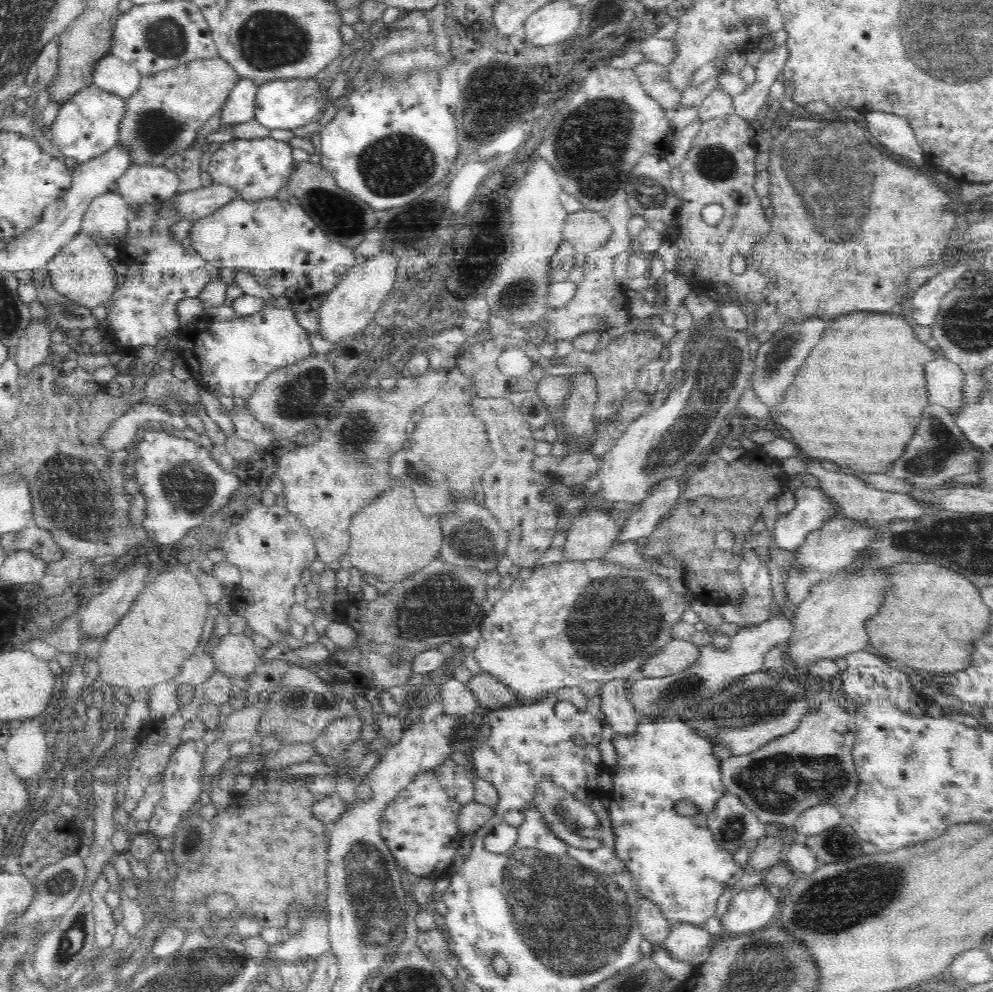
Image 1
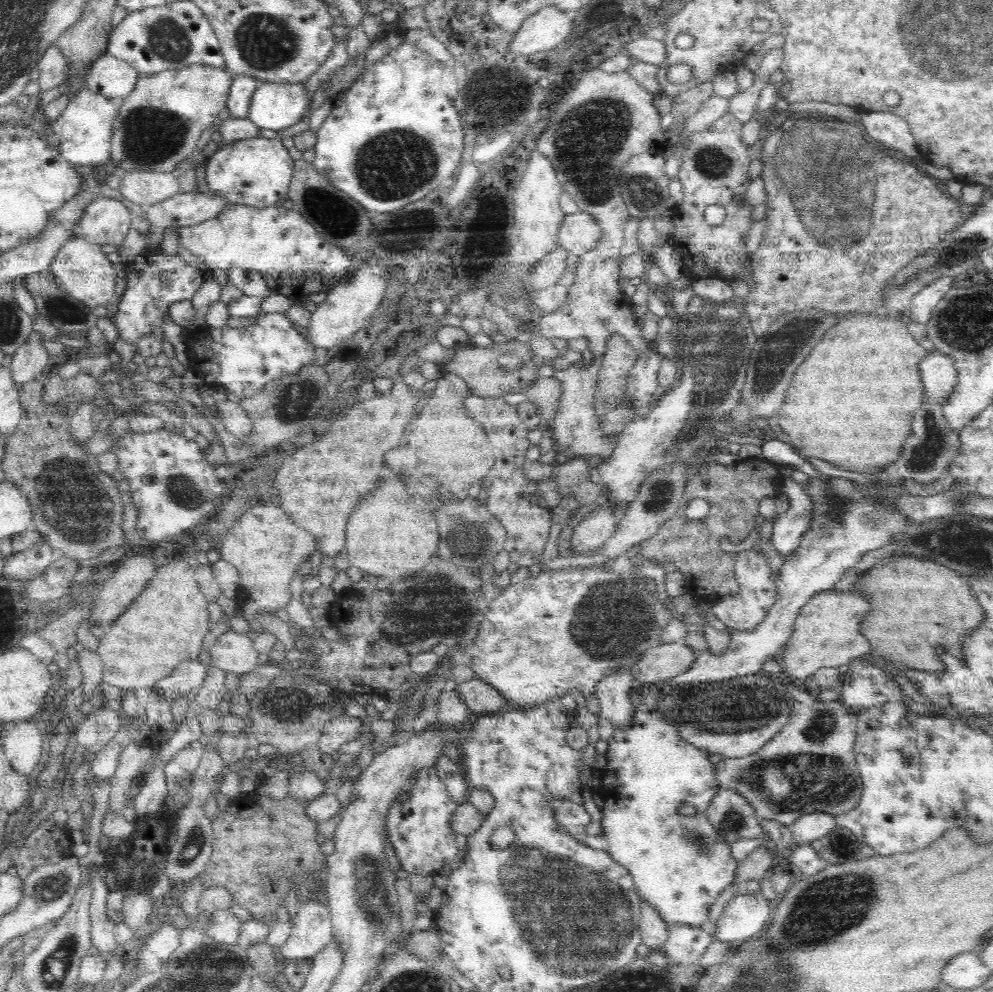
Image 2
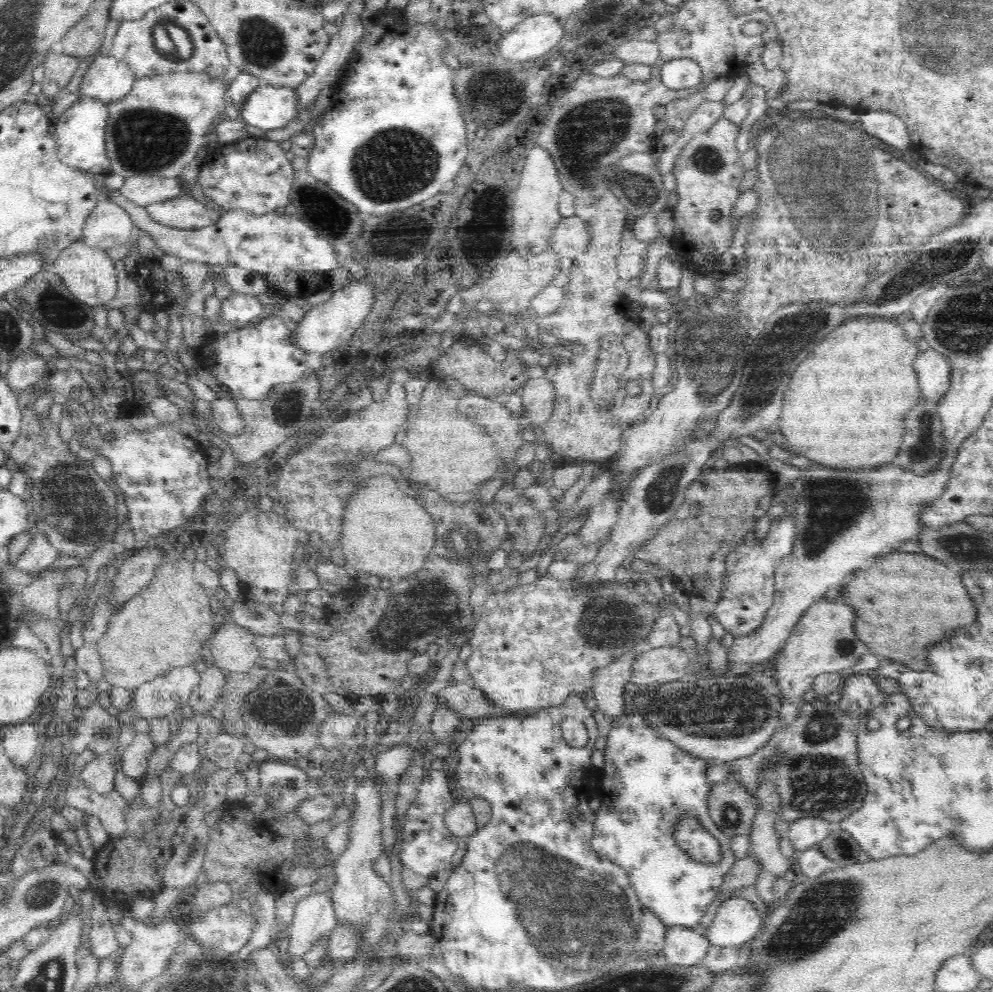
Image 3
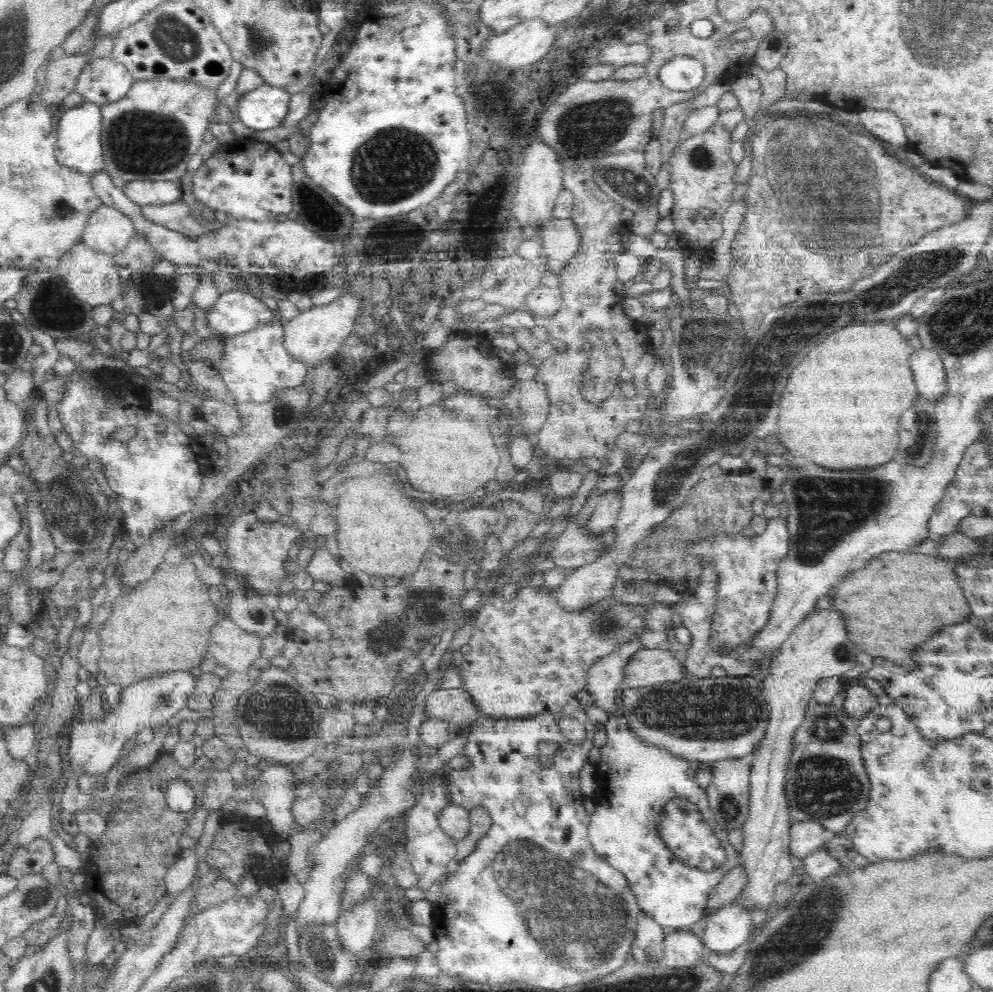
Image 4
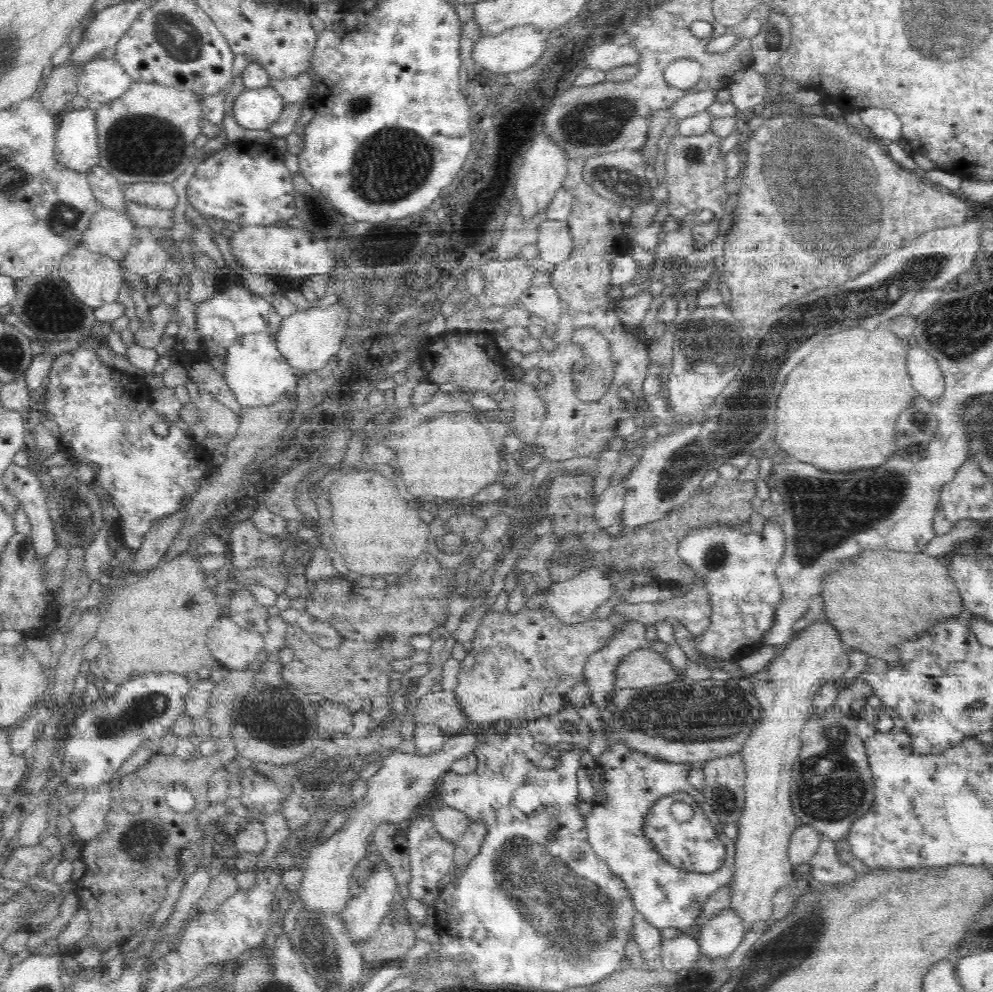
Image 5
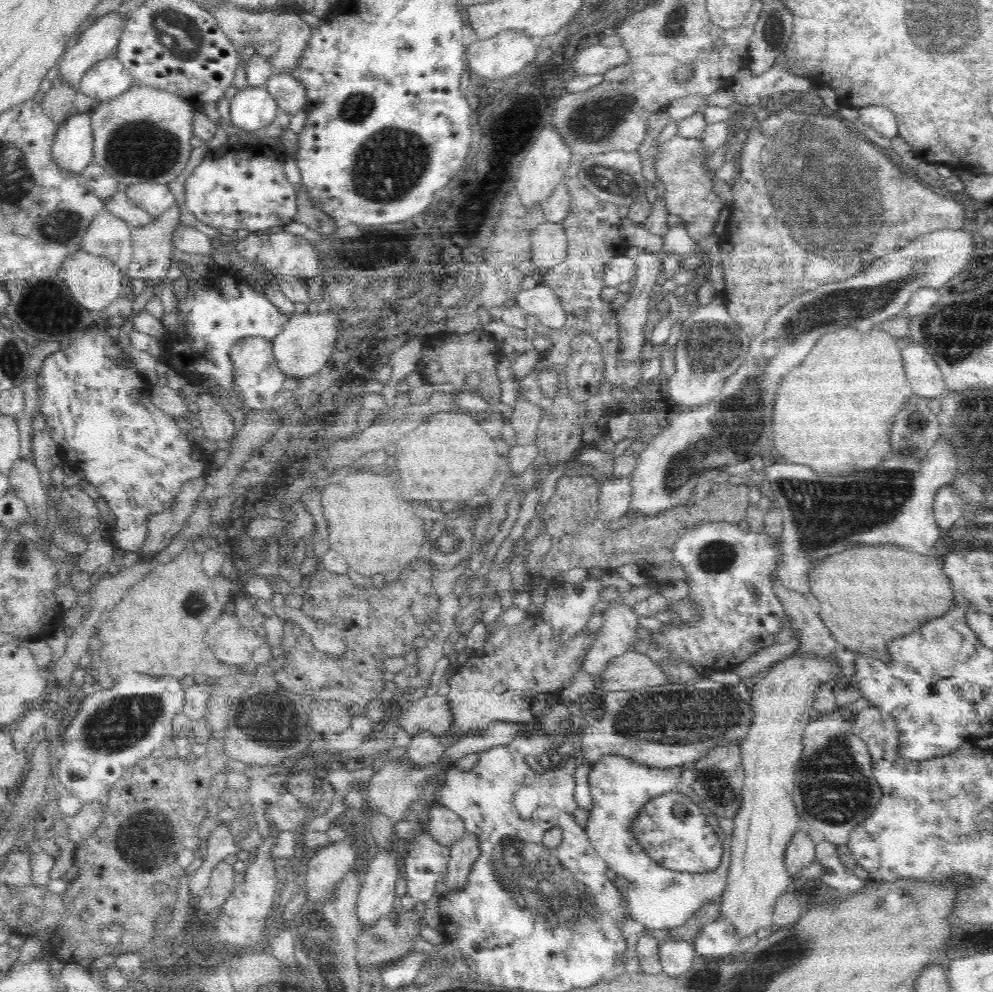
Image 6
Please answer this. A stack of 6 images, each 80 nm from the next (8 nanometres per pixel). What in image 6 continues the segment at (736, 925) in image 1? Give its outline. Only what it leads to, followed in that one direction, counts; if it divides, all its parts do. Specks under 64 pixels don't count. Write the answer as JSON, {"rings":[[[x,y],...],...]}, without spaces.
{"rings":[[[718,918],[704,924],[692,943],[698,957],[730,958],[739,949],[739,942],[735,928]]]}

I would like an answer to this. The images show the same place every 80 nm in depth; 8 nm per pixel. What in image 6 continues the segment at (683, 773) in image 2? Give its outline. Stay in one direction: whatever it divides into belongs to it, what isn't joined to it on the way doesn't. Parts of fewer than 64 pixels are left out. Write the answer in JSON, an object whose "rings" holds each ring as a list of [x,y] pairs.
{"rings":[[[620,755],[604,756],[594,763],[590,770],[589,787],[592,796],[592,809],[587,818],[585,831],[592,846],[606,861],[614,878],[617,891],[625,898],[629,917],[641,922],[646,929],[669,929],[684,924],[696,911],[704,906],[716,905],[728,880],[729,857],[720,861],[718,868],[704,874],[680,874],[676,870],[664,868],[654,862],[635,841],[631,833],[632,819],[650,800],[667,792],[680,792],[698,806],[704,813],[707,823],[713,827],[728,854],[729,837],[717,823],[714,814],[704,806],[704,802],[690,786],[680,783],[683,766],[671,768],[646,767]]]}

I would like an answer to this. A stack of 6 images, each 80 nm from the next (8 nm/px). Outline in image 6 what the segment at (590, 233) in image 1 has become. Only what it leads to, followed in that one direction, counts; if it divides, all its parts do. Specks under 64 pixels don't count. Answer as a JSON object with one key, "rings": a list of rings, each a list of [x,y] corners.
{"rings":[[[560,223],[540,224],[532,232],[530,245],[531,260],[536,265],[534,272],[544,275],[550,268],[566,259],[568,244],[566,236],[564,225]]]}

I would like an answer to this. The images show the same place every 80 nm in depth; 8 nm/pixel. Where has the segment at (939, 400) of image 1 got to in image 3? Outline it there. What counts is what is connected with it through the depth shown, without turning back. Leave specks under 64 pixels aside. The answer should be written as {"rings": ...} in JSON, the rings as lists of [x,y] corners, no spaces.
{"rings":[[[935,350],[922,352],[914,360],[914,368],[924,396],[932,402],[942,398],[949,389],[951,368],[947,358]]]}

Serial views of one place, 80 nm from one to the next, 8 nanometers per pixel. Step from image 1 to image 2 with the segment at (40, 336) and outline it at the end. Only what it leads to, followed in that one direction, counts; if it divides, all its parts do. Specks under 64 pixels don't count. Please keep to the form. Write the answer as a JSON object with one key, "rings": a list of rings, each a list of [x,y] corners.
{"rings":[[[34,334],[27,344],[20,346],[9,364],[12,380],[18,385],[24,384],[49,370],[48,352],[43,346],[44,340]]]}

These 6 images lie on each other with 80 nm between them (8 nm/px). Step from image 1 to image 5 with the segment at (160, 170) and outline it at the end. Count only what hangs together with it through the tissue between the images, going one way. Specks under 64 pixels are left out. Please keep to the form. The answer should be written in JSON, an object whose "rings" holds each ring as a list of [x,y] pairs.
{"rings":[[[136,182],[123,187],[127,200],[148,204],[158,210],[174,208],[178,202],[178,194],[172,183],[166,182]]]}

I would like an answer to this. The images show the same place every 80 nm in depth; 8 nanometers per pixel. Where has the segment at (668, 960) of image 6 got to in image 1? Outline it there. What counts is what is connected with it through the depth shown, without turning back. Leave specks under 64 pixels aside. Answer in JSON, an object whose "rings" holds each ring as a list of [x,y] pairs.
{"rings":[[[675,922],[661,946],[676,960],[692,963],[713,941],[703,925]]]}

